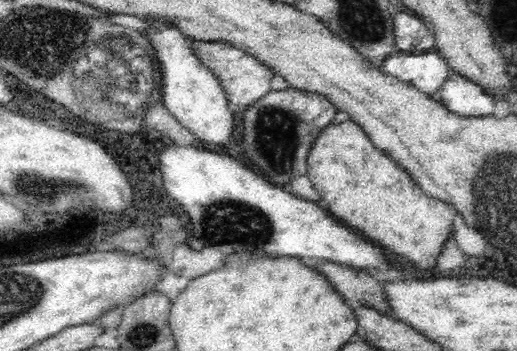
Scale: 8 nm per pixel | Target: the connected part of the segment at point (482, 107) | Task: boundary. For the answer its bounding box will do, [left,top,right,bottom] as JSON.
[436,72,495,117]

